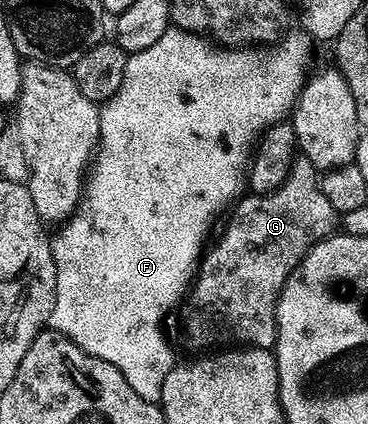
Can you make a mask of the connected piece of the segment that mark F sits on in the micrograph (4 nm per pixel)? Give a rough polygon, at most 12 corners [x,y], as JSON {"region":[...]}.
{"region":[[171,28],[100,107],[51,326],[160,403],[161,331],[314,43]]}

